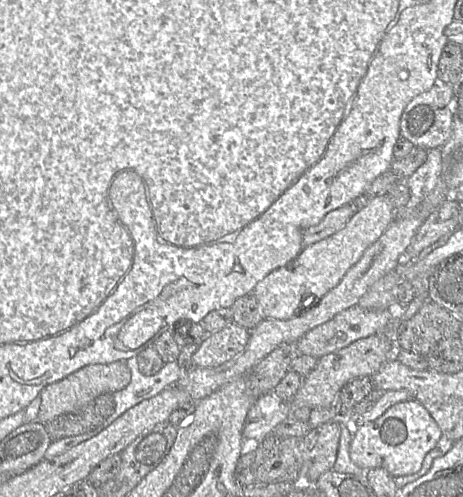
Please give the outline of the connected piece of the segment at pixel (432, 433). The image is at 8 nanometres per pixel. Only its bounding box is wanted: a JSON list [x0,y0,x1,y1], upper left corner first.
[350,399,441,477]

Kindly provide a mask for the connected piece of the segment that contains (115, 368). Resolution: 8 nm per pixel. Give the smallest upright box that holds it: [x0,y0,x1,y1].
[38,361,131,424]

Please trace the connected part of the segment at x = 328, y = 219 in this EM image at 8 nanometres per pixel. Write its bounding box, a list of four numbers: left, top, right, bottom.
[303,203,358,246]

